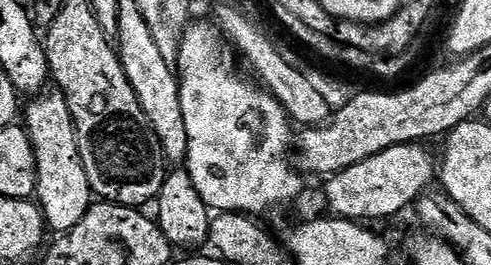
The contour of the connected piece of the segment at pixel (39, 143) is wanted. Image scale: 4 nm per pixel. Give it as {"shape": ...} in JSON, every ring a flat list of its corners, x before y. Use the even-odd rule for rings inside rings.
{"shape":[[47,92,39,96,30,106,25,106,24,128,30,134,30,142,36,155,38,168,38,187,36,201,42,211,42,217,55,234,69,233,80,219,89,211,92,204,92,192,84,163,81,162,77,143,77,129,72,113,61,92],[47,96,47,97,46,97],[39,100,39,101,38,101]]}

